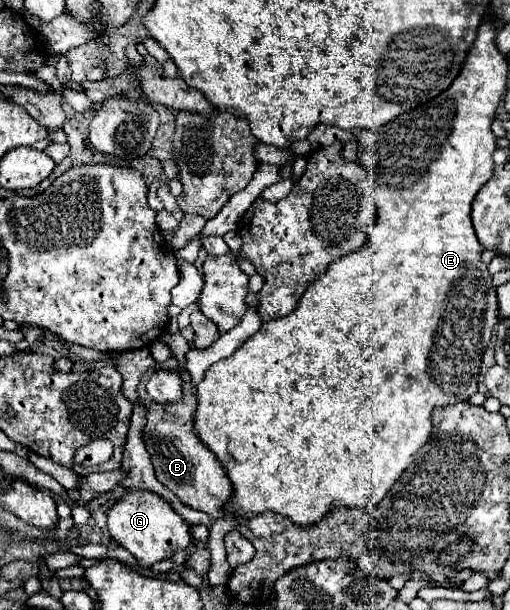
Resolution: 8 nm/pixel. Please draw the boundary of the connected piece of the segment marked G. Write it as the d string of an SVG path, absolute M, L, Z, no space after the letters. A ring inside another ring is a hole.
M129 491L107 511L107 527L111 537L133 553L143 567L151 567L157 561L169 559L173 553L189 549L193 545L191 527L163 501L159 495L149 491Z

